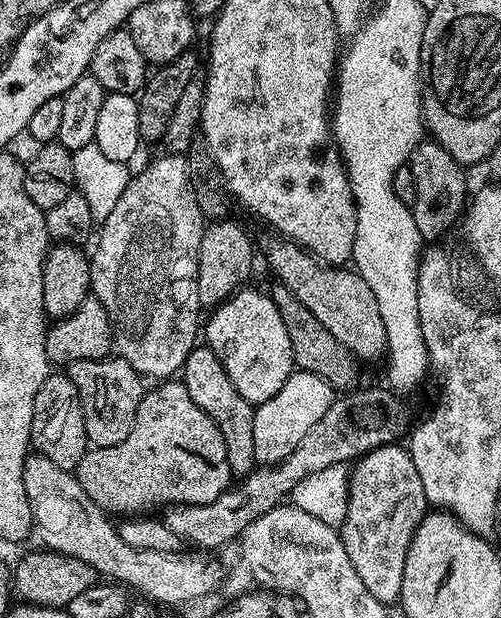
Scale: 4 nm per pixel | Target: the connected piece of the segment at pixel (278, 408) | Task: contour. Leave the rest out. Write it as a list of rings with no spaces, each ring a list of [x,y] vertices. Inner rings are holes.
[[[295,369],[283,388],[264,404],[255,407],[252,437],[255,442],[255,461],[261,465],[274,465],[288,458],[296,450],[305,433],[328,412],[334,403],[336,391],[321,380],[320,376],[307,370]]]

